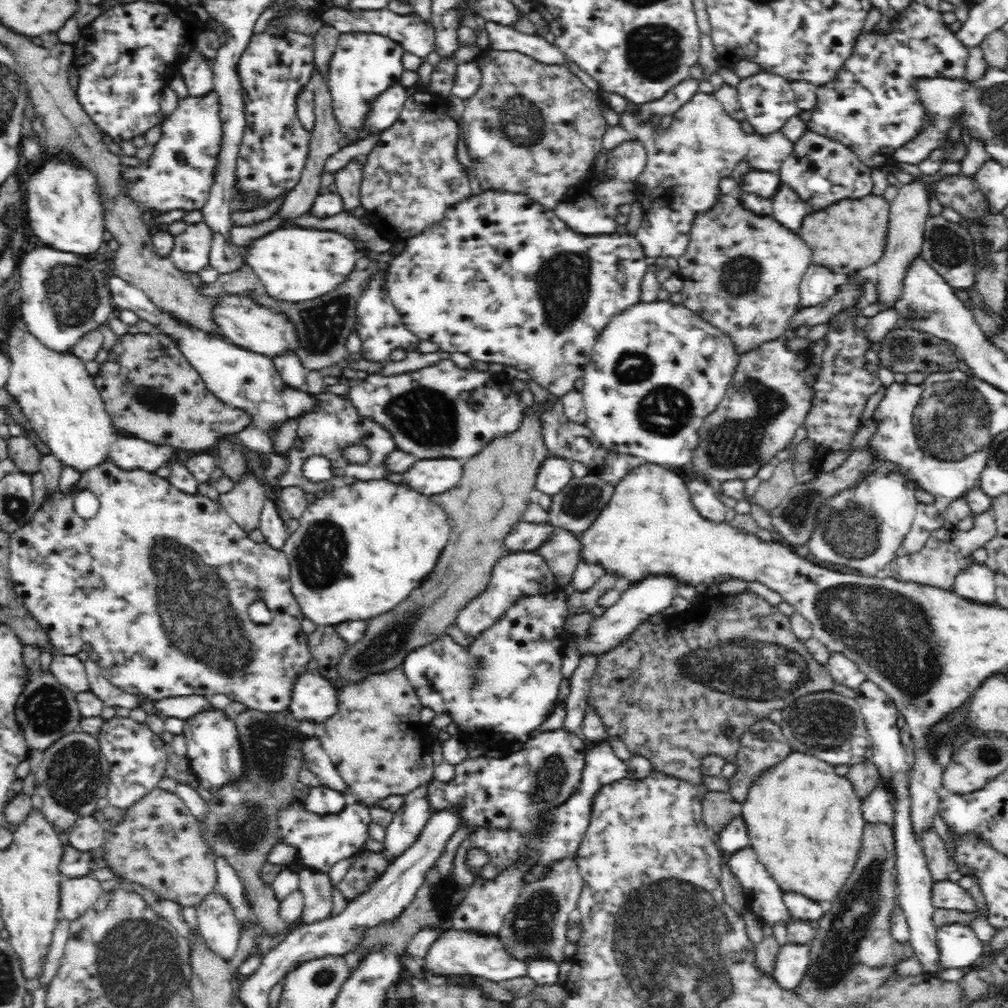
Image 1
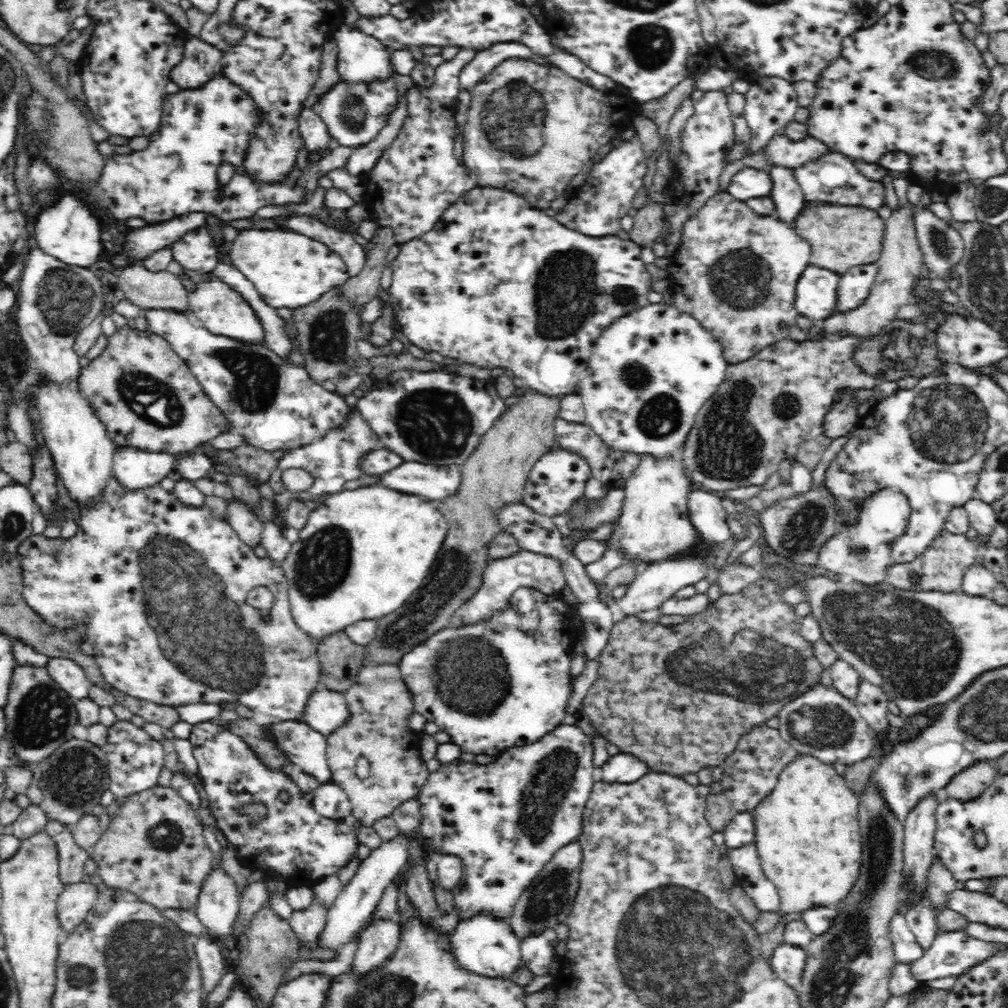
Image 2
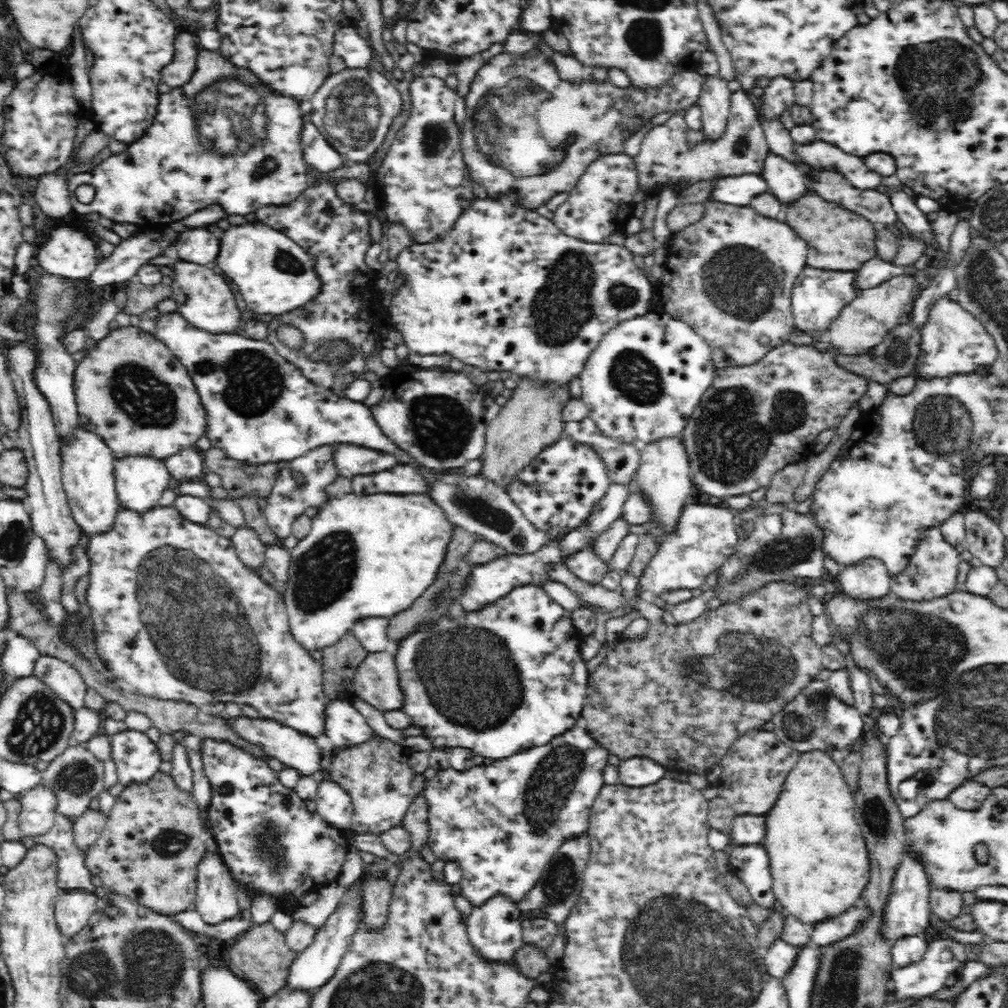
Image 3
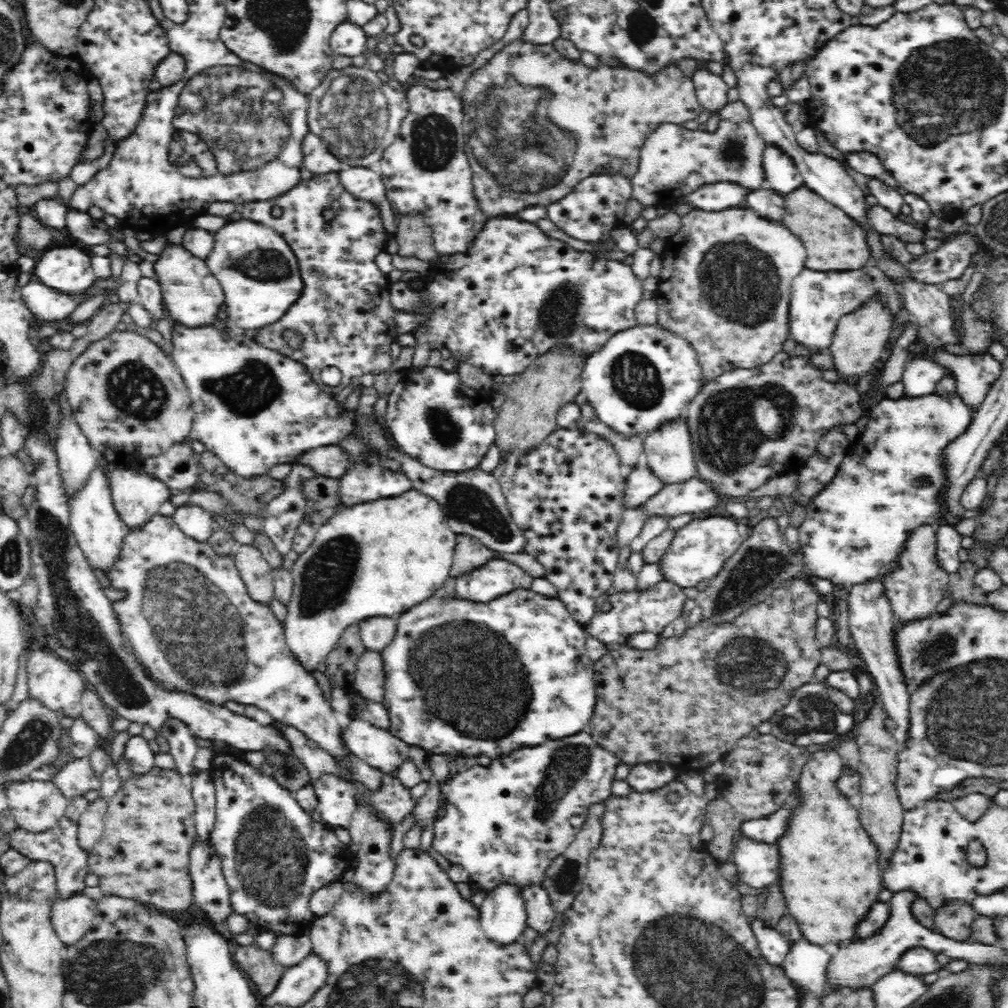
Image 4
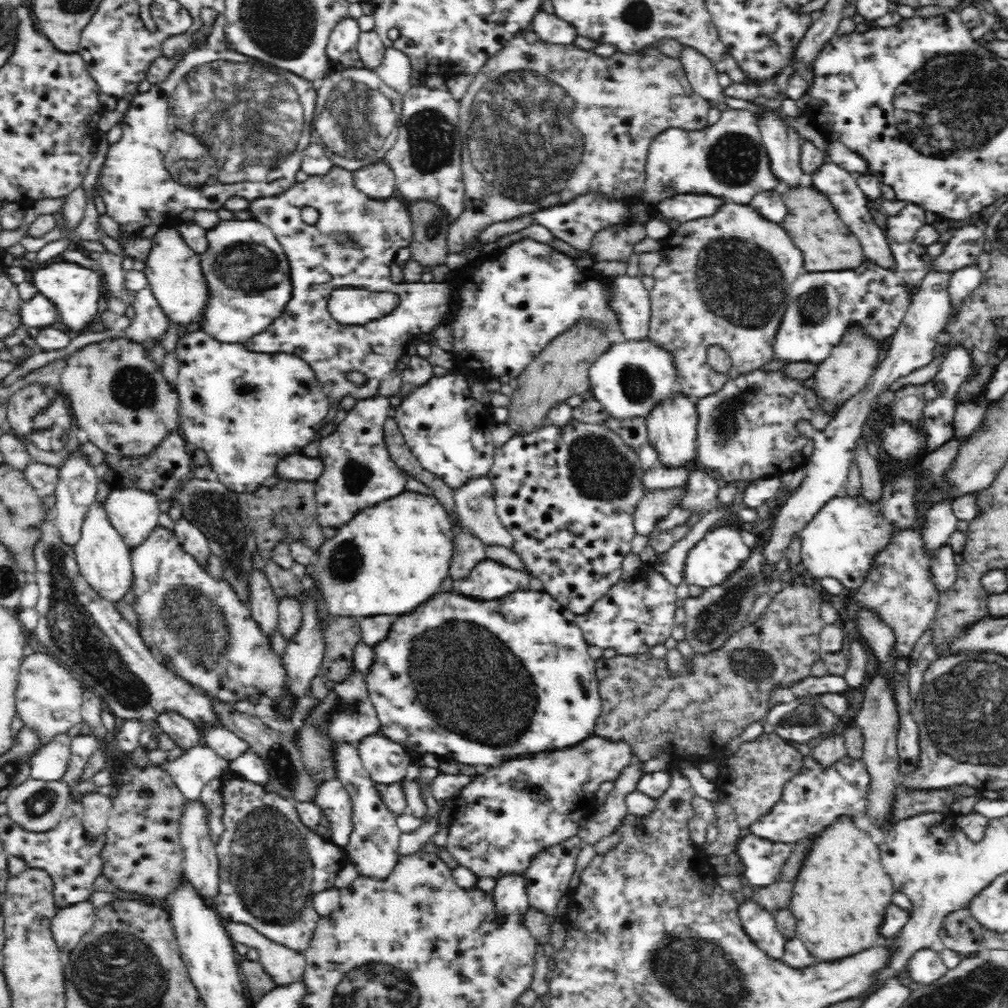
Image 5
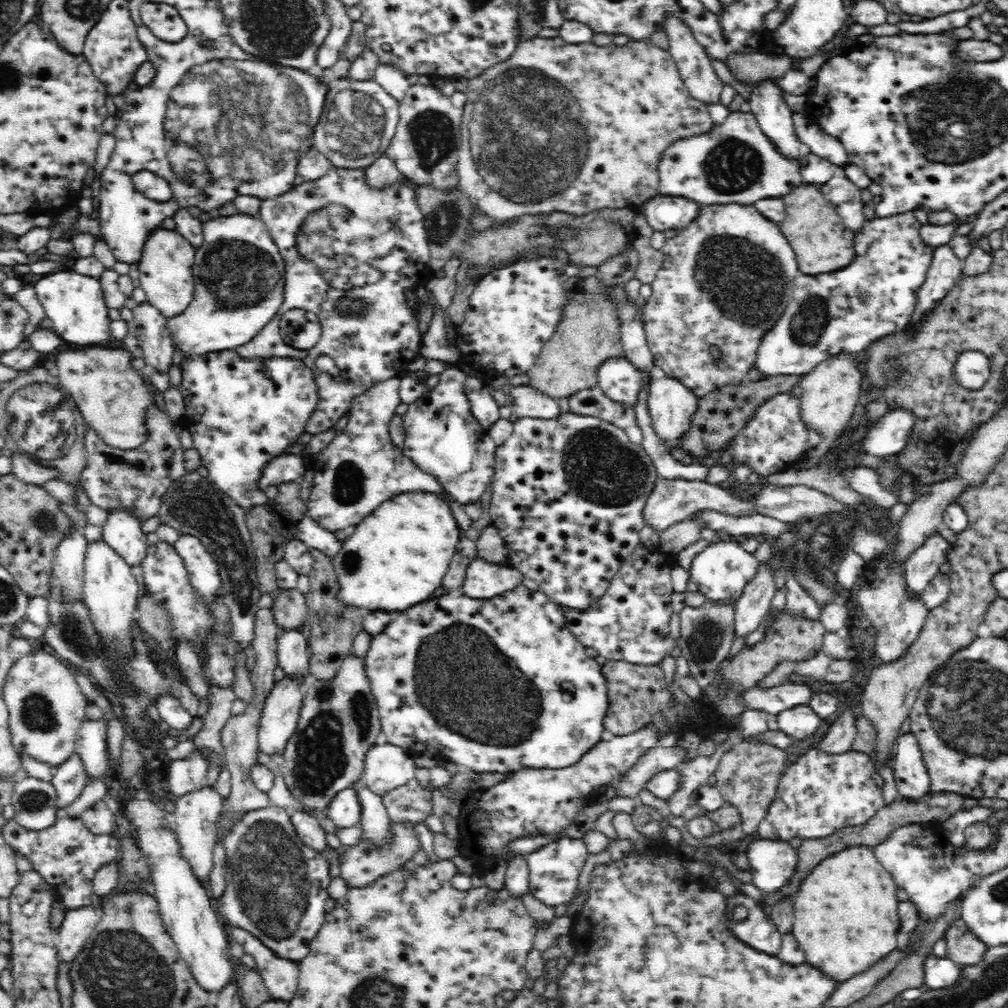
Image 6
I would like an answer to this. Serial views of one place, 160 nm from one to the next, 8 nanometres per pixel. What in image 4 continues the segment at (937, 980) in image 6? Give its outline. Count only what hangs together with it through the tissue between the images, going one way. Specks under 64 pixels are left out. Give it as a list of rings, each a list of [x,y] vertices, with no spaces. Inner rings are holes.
[[[912,947],[902,953],[897,960],[896,968],[907,973],[924,975],[932,972],[944,973],[944,961],[926,947]]]

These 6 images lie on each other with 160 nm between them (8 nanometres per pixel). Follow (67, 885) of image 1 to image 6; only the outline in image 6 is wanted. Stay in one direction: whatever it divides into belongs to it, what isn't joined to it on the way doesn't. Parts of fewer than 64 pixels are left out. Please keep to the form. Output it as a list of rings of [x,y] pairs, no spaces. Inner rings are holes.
[[[91,905],[66,910],[57,928],[57,951],[62,961],[70,963],[76,958],[100,919],[99,909]]]

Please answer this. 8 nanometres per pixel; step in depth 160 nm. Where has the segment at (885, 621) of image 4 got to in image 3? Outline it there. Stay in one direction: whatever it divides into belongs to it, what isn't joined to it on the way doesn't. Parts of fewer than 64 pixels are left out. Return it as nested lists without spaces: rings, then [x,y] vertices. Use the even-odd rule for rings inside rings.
[[[864,557],[855,563],[840,563],[837,588],[854,598],[878,598],[890,593],[891,574],[878,557]]]

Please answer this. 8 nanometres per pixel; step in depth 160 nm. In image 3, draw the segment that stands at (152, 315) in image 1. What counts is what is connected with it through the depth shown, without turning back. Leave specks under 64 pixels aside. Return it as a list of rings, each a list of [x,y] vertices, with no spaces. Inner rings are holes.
[[[177,311],[160,314],[155,321],[155,338],[164,342],[174,356],[178,357],[196,385],[209,419],[206,437],[210,438],[212,446],[226,451],[228,457],[254,464],[277,463],[281,460],[297,459],[305,452],[322,445],[350,443],[376,450],[388,450],[400,456],[402,462],[412,462],[406,454],[394,448],[392,442],[388,442],[388,438],[382,434],[370,415],[368,406],[348,398],[340,398],[334,389],[306,378],[306,375],[282,358],[276,348],[266,340],[252,340],[238,334],[211,334],[191,326],[188,319]]]

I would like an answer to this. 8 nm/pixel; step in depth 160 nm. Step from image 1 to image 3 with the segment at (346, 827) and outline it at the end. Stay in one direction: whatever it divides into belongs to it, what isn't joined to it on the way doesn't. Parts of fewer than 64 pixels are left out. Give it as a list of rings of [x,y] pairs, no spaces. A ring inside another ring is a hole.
[[[203,738],[199,754],[212,789],[206,814],[218,843],[219,855],[240,888],[252,891],[254,896],[277,898],[281,907],[291,911],[290,906],[285,904],[286,901],[302,898],[306,893],[337,880],[350,847],[344,830],[332,827],[316,812],[310,812],[305,800],[298,796],[296,790],[286,788],[280,782],[279,772],[272,770],[265,760],[254,757],[242,747],[235,746],[226,739]]]

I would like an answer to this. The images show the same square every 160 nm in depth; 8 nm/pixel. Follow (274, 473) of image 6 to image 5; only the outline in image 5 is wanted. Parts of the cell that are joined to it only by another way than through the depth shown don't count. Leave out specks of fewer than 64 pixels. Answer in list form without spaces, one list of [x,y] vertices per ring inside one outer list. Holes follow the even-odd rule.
[[[302,453],[286,456],[278,462],[276,474],[282,479],[316,481],[324,474],[324,457],[306,456]]]

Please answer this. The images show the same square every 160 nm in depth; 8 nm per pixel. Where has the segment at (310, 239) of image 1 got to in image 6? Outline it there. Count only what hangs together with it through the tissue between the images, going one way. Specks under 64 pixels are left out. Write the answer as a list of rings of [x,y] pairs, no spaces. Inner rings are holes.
[[[234,214],[204,224],[204,244],[196,248],[194,301],[181,316],[168,318],[174,350],[183,356],[232,350],[246,345],[281,310],[285,263],[262,220]]]

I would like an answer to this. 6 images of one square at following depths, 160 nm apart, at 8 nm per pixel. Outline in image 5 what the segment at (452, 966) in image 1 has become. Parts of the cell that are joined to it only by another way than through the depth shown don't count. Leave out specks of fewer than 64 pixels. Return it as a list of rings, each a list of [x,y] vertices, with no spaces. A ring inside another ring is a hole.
[[[523,876],[500,878],[491,894],[495,913],[501,920],[509,922],[510,916],[523,916],[531,908]]]

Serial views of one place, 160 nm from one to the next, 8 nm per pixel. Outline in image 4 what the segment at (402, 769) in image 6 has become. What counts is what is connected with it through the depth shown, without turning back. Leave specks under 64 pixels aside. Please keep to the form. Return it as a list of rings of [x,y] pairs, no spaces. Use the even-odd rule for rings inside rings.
[[[350,716],[341,728],[340,741],[349,753],[362,758],[369,767],[382,772],[398,771],[409,760],[411,746],[386,729],[360,717]]]

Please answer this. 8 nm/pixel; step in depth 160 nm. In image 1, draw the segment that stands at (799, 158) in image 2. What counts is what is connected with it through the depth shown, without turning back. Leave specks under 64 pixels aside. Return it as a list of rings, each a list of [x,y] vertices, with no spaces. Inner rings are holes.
[[[698,91],[688,102],[685,102],[673,114],[673,121],[669,128],[654,126],[651,119],[643,119],[635,111],[625,110],[619,114],[620,122],[609,125],[603,136],[603,148],[598,153],[593,164],[593,170],[601,182],[606,182],[609,175],[606,174],[609,166],[610,150],[614,150],[627,140],[638,139],[647,150],[647,163],[644,170],[637,176],[636,196],[641,198],[643,192],[651,198],[651,203],[644,212],[640,228],[636,230],[635,237],[642,245],[645,255],[650,258],[674,258],[678,259],[686,254],[690,244],[691,228],[694,220],[700,214],[712,210],[714,206],[721,202],[720,180],[731,176],[737,166],[746,162],[751,170],[762,172],[777,172],[784,160],[786,160],[793,149],[793,142],[784,136],[780,131],[768,134],[746,134],[740,127],[740,122],[732,118],[726,109],[718,102],[713,93],[703,93]]]

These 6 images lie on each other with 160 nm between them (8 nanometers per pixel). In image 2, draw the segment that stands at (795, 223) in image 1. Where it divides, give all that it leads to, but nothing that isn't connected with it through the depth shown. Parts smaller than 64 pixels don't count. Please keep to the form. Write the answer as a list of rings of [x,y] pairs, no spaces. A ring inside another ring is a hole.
[[[777,167],[770,168],[770,176],[772,176],[772,182],[774,182],[774,188],[770,192],[772,200],[776,202],[776,218],[786,222],[786,224],[794,224],[796,218],[802,214],[802,202],[806,202],[802,198],[802,192],[800,192],[800,186],[796,184],[796,179],[792,176],[791,169]]]

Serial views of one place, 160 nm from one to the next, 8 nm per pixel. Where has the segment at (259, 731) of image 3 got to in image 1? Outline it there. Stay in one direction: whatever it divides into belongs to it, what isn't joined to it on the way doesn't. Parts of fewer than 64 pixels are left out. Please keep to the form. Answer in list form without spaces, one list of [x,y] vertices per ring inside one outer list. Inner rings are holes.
[[[314,736],[305,738],[303,754],[305,755],[306,769],[314,772],[322,786],[349,795],[349,787],[341,778],[337,767],[330,756],[322,748],[322,744]]]

